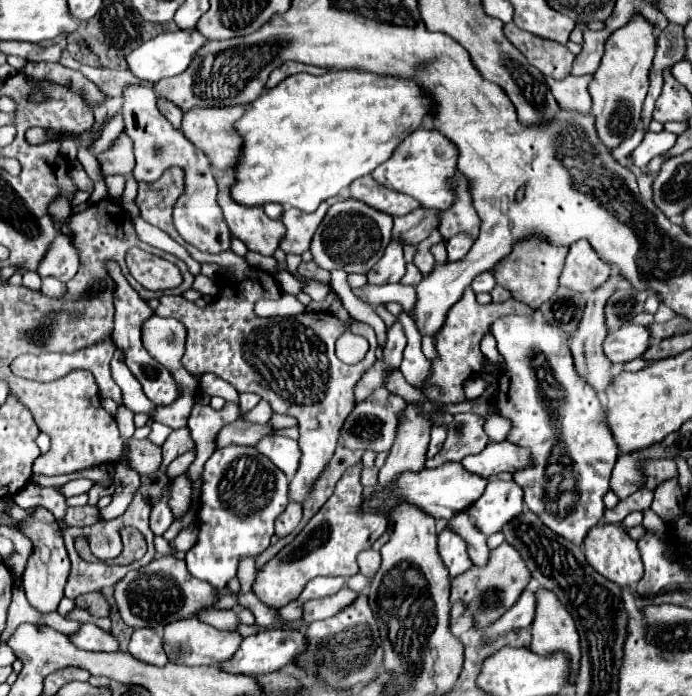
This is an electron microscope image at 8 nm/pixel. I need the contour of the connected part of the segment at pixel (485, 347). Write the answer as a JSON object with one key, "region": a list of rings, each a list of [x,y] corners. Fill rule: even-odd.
{"region":[[[486,333],[484,335],[484,339],[482,339],[482,353],[486,353],[486,357],[490,359],[490,361],[494,361],[494,363],[502,363],[502,357],[498,355],[498,351],[496,351],[496,341],[494,341],[494,337],[490,335],[490,333]]]}

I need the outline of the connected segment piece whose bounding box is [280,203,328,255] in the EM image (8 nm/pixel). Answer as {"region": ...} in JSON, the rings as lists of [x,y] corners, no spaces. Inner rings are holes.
{"region":[[[322,203],[312,213],[302,213],[298,209],[286,209],[282,215],[282,223],[286,225],[286,237],[282,239],[280,249],[284,253],[302,255],[310,249],[310,241],[328,211],[328,203]]]}

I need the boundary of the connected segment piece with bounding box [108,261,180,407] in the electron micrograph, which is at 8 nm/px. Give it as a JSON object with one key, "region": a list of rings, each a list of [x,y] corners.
{"region":[[[114,261],[108,265],[108,273],[114,277],[116,281],[116,295],[114,295],[114,307],[116,307],[116,313],[114,313],[114,331],[112,331],[112,341],[114,345],[124,353],[124,363],[128,365],[128,369],[132,371],[132,375],[140,381],[146,397],[158,405],[158,407],[164,407],[164,405],[170,405],[176,397],[178,397],[178,387],[172,379],[172,375],[168,373],[168,369],[164,365],[160,365],[158,361],[154,361],[150,357],[150,353],[144,349],[142,345],[142,339],[140,339],[140,327],[142,323],[154,315],[154,311],[148,307],[146,301],[142,301],[138,297],[138,293],[128,285],[128,281],[124,279],[122,271],[118,265],[114,265]]]}

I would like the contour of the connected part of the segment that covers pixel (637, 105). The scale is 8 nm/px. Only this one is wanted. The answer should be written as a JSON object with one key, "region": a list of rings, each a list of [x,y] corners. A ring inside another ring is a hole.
{"region":[[[634,17],[628,25],[616,29],[606,39],[602,63],[592,77],[588,91],[592,95],[592,115],[596,119],[598,139],[608,149],[616,149],[624,139],[632,137],[640,123],[640,111],[648,93],[648,71],[652,65],[654,51],[654,27],[644,17]]]}

